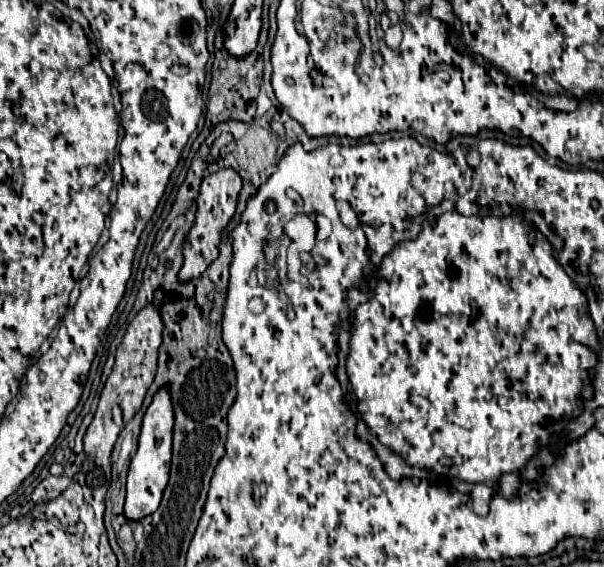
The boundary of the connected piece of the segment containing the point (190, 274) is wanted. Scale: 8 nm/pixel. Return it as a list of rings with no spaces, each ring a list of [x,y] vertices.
[[[220,169],[218,173],[212,173],[202,181],[200,195],[198,195],[198,213],[196,223],[188,235],[188,241],[184,243],[184,265],[180,269],[180,281],[190,281],[200,277],[212,261],[220,255],[220,237],[226,225],[232,221],[238,205],[238,193],[242,189],[242,177],[234,169]]]

